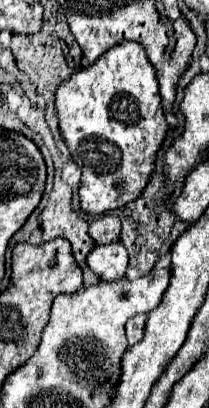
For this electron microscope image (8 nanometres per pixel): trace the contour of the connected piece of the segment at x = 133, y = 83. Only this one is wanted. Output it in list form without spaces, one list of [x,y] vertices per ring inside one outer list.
[[[123,42],[107,50],[91,68],[77,70],[59,84],[55,110],[61,136],[81,168],[81,210],[93,216],[135,200],[147,184],[155,154],[169,130],[163,116],[155,68],[139,42]]]

